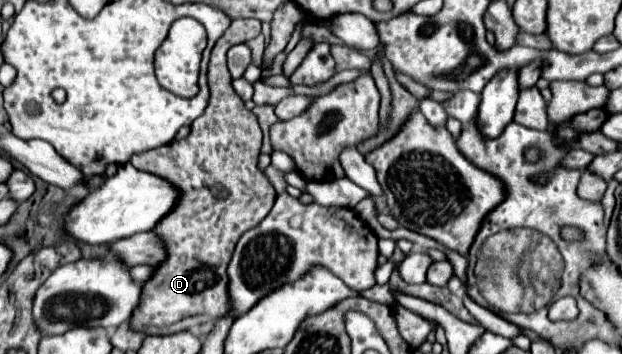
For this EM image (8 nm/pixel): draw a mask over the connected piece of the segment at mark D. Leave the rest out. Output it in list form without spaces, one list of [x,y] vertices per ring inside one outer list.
[[[256,18],[234,20],[212,48],[208,68],[210,104],[206,112],[194,120],[190,134],[184,140],[174,140],[130,158],[134,168],[166,178],[182,192],[176,208],[156,226],[158,236],[168,244],[168,258],[156,268],[154,278],[144,282],[142,302],[130,318],[134,330],[146,334],[176,334],[204,322],[214,322],[230,310],[226,298],[226,268],[234,246],[246,230],[254,228],[270,212],[276,200],[274,186],[258,168],[262,146],[258,118],[232,88],[232,76],[226,68],[228,48],[252,40],[258,34],[260,22]]]

